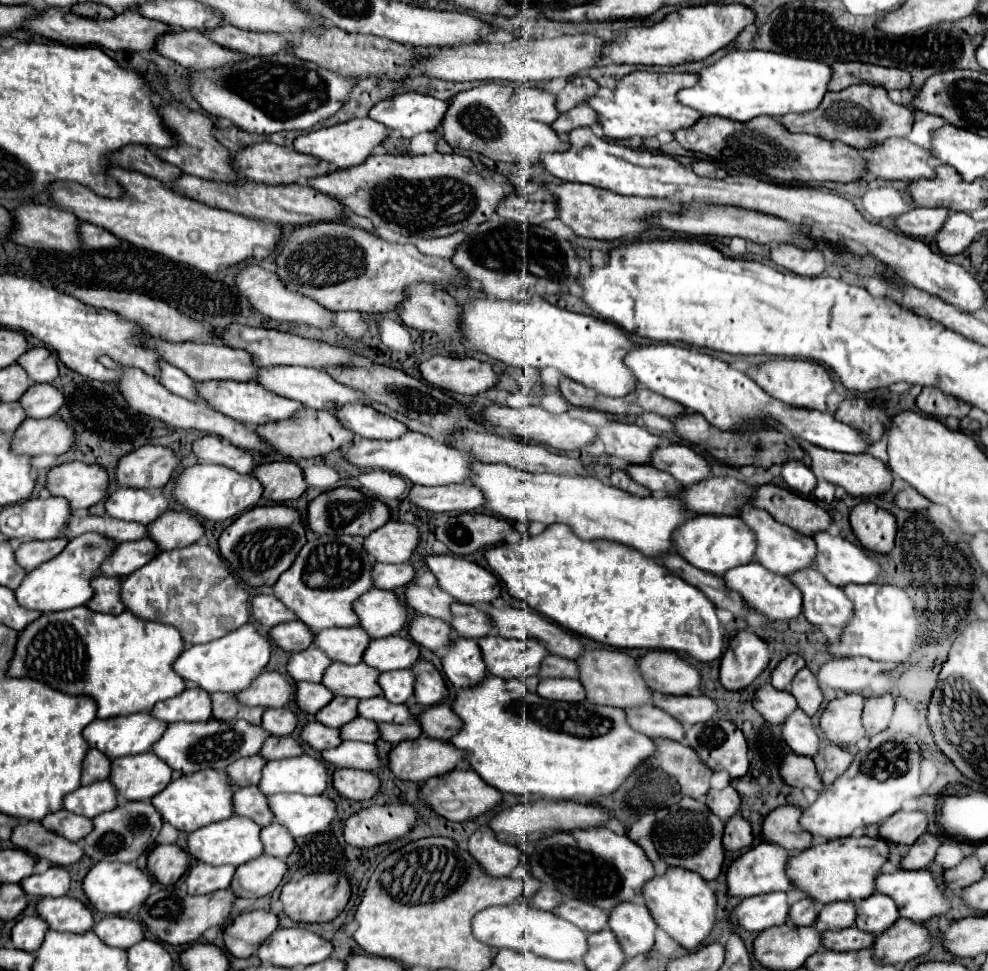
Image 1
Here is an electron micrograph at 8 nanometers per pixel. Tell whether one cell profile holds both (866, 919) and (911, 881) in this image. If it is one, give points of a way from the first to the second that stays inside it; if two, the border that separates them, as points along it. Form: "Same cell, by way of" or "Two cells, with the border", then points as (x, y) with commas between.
Two cells, with the border (877, 891), (879, 893), (885, 894), (886, 896), (890, 896), (890, 898), (893, 898), (896, 901), (896, 904), (898, 905), (899, 917)

